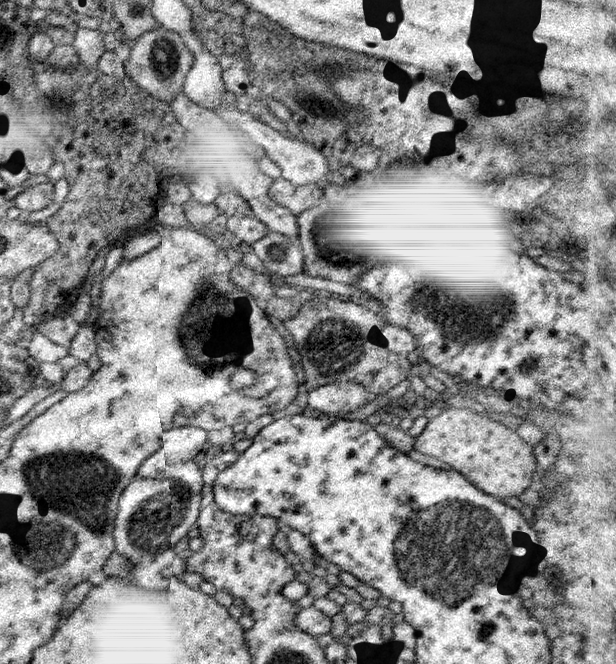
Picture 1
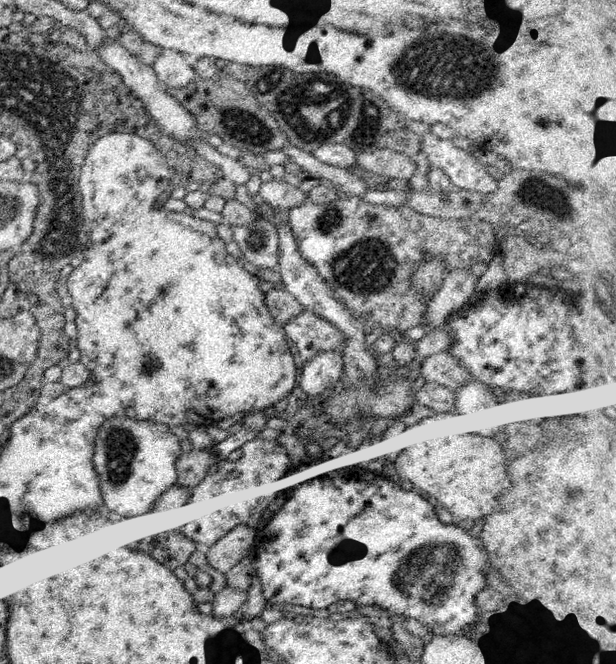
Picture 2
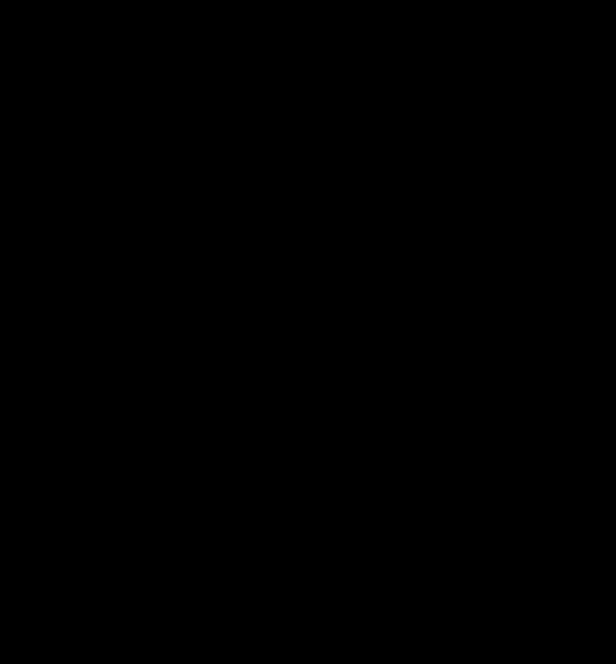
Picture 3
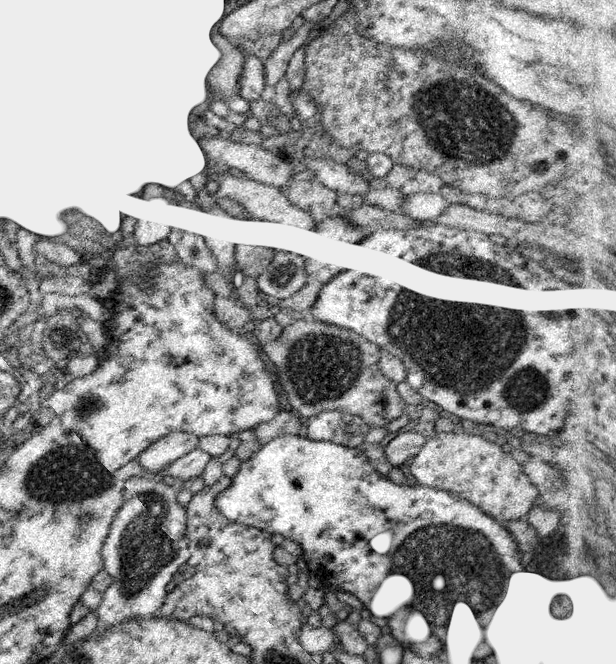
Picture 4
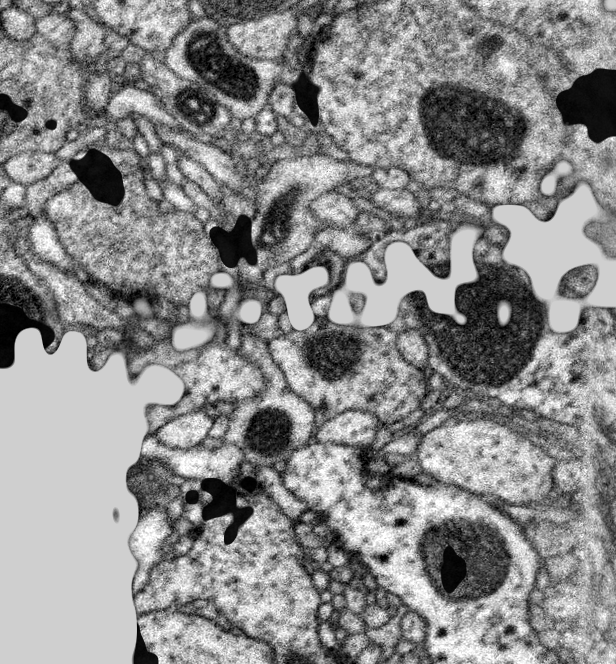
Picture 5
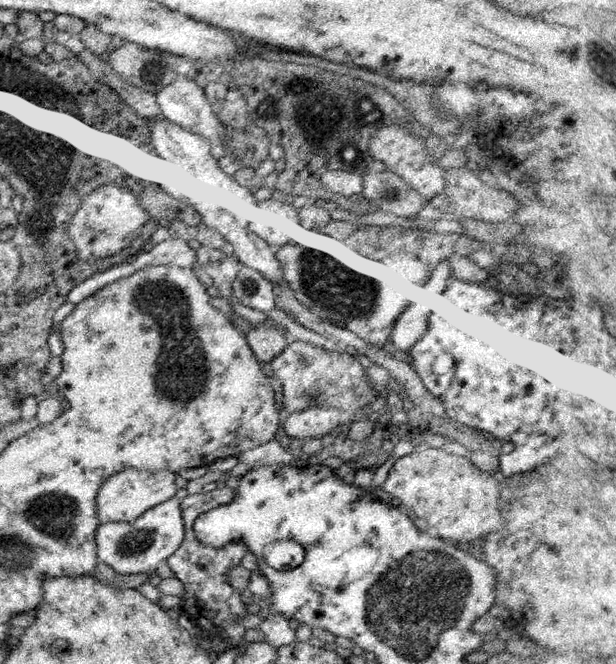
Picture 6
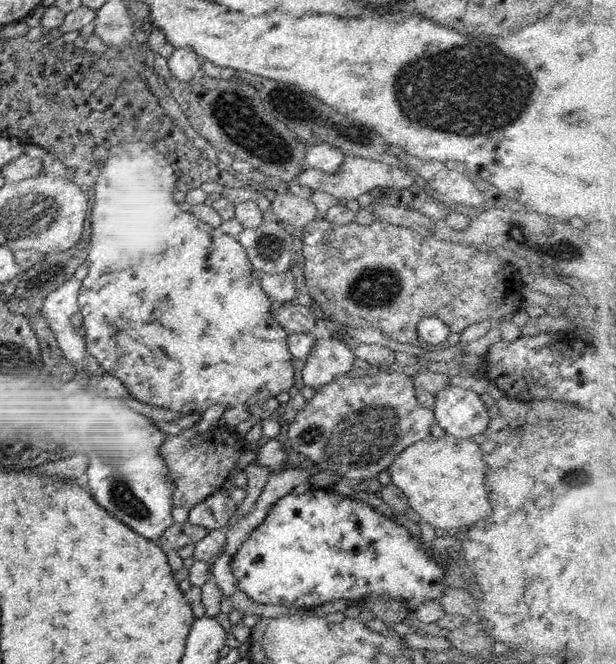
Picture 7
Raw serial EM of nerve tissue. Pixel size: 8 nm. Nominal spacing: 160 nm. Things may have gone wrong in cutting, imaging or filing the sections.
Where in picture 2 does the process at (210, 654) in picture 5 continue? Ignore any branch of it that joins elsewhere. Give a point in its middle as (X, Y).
(99, 638)

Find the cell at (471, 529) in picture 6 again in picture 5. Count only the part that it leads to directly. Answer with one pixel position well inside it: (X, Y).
(498, 464)

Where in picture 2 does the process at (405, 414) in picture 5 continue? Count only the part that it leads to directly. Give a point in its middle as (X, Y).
(311, 334)

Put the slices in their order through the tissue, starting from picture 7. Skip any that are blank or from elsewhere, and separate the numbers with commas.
7, 2, 6, 1, 4, 5

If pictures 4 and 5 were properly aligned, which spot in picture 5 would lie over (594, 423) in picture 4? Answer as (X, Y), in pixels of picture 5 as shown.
(603, 414)

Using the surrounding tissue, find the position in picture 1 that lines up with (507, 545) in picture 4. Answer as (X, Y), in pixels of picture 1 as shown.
(524, 517)

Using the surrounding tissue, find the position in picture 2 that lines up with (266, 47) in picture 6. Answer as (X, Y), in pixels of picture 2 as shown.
(272, 31)

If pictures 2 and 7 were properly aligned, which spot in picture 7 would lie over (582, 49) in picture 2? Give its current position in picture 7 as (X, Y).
(605, 70)

